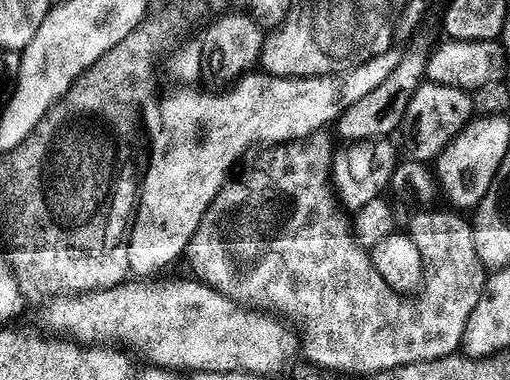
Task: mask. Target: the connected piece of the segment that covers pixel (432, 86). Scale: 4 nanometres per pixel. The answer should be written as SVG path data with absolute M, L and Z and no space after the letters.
M430 81L422 84L411 96L399 129L400 136L405 137L408 157L414 162L436 163L441 153L455 140L455 136L459 136L459 132L463 132L463 128L473 121L473 98L474 95L467 90L447 88Z

